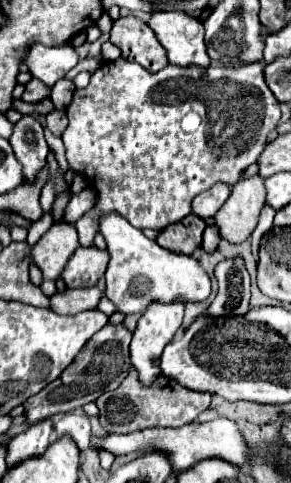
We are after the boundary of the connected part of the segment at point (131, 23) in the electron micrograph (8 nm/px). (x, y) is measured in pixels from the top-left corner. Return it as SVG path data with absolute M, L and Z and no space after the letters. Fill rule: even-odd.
M135 16L113 22L111 42L119 46L121 58L137 62L151 72L157 72L169 64L161 42L155 38L155 32Z

